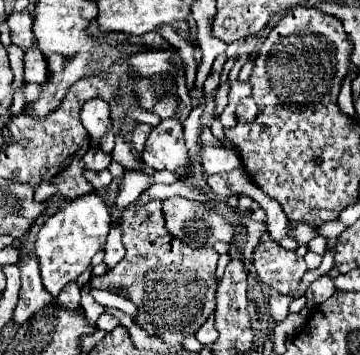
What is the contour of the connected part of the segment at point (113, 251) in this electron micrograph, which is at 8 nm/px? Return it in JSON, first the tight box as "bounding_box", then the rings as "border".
{"bounding_box":[103,223,125,271],"border":[[[117,223],[117,227],[113,227],[107,237],[107,249],[105,249],[105,259],[103,259],[103,263],[107,265],[107,271],[111,271],[123,257],[125,257],[125,247],[121,243],[121,229]]]}

